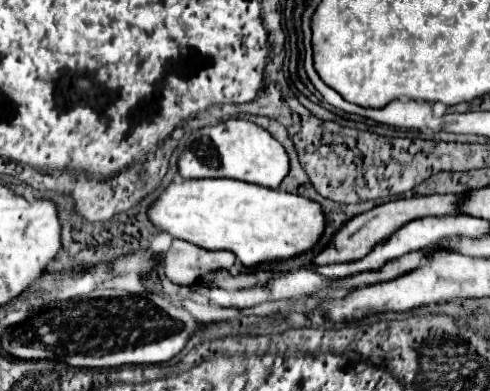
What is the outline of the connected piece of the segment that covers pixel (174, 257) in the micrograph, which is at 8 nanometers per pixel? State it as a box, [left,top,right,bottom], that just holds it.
[164,239,236,285]

